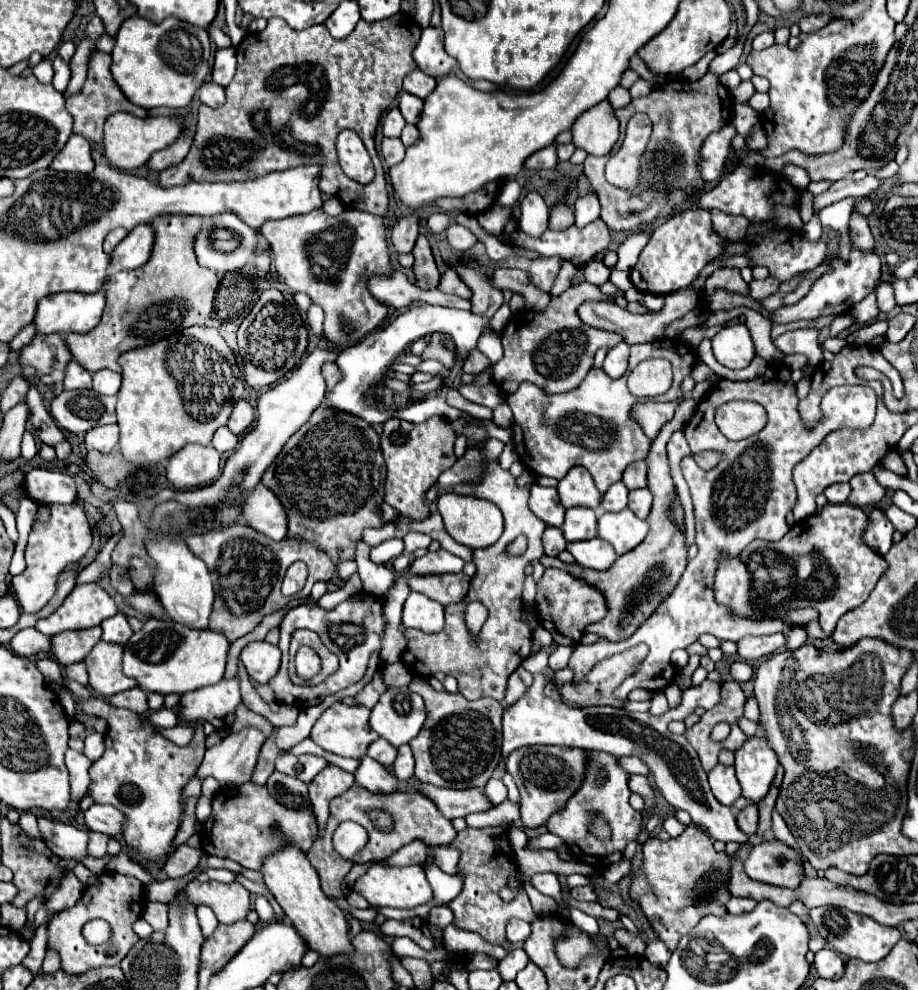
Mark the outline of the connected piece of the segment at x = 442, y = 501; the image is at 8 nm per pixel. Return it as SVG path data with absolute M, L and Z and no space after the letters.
M446 491L438 497L438 511L444 519L448 535L456 543L466 545L470 549L480 549L480 547L488 547L488 545L496 543L504 529L500 509L488 499L476 499L476 497L466 497L466 495L456 495L452 491Z

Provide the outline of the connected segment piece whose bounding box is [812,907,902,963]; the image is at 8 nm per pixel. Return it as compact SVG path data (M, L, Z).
M830 907L830 917L812 917L812 919L814 919L820 935L826 939L826 943L834 951L838 951L844 957L856 957L856 959L862 959L868 963L876 963L876 961L884 959L892 951L892 947L898 943L898 939L902 937L902 935L898 935L896 927L884 927L866 915L850 913L848 909Z

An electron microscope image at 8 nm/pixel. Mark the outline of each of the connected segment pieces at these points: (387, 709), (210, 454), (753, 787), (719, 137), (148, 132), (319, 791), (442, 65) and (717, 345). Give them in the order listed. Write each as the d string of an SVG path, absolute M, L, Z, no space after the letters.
M408 687L386 689L378 703L370 709L370 727L394 747L400 747L416 737L424 721L424 701Z
M186 445L174 453L166 467L166 477L176 489L196 489L214 483L222 473L220 453L208 445Z
M756 735L736 751L734 767L742 787L742 797L752 803L758 803L762 797L766 797L770 789L778 767L778 759L768 741Z
M732 123L724 125L724 129L712 133L698 153L698 169L704 181L718 181L722 177L722 169L726 157L730 153L730 141L736 135L736 127Z
M114 113L104 123L104 143L102 143L104 157L116 169L136 169L136 167L144 165L154 151L160 151L160 149L168 147L172 141L176 141L180 131L182 131L182 117L146 117L146 119L140 119L140 117L130 115L130 113Z
M328 765L308 785L310 799L312 799L312 805L314 805L314 813L316 813L316 821L318 821L320 831L324 829L326 819L328 819L328 803L330 803L330 799L334 799L340 793L348 791L352 785L354 785L354 775L342 771L336 765Z
M424 27L418 45L412 51L412 57L420 71L440 79L456 65L454 57L448 57L444 49L444 31L440 27Z
M728 323L712 339L714 357L728 369L744 369L754 359L754 343L744 323Z

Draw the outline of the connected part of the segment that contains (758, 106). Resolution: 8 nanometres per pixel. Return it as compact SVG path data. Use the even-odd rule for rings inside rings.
M754 93L754 95L748 99L748 103L754 107L756 113L762 113L762 111L770 105L770 97L768 97L768 93Z

